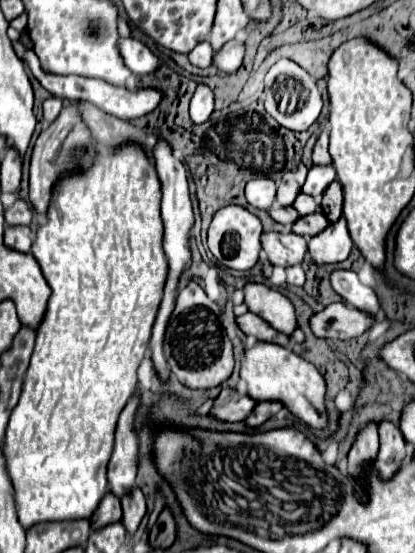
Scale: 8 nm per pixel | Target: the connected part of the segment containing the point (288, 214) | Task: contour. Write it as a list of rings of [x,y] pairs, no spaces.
[[[274,206],[274,208],[270,208],[268,212],[270,212],[270,216],[272,216],[276,222],[280,222],[280,224],[286,226],[286,228],[290,228],[290,226],[300,218],[294,206],[290,206],[290,208],[280,208],[280,206],[276,208],[276,206]]]

